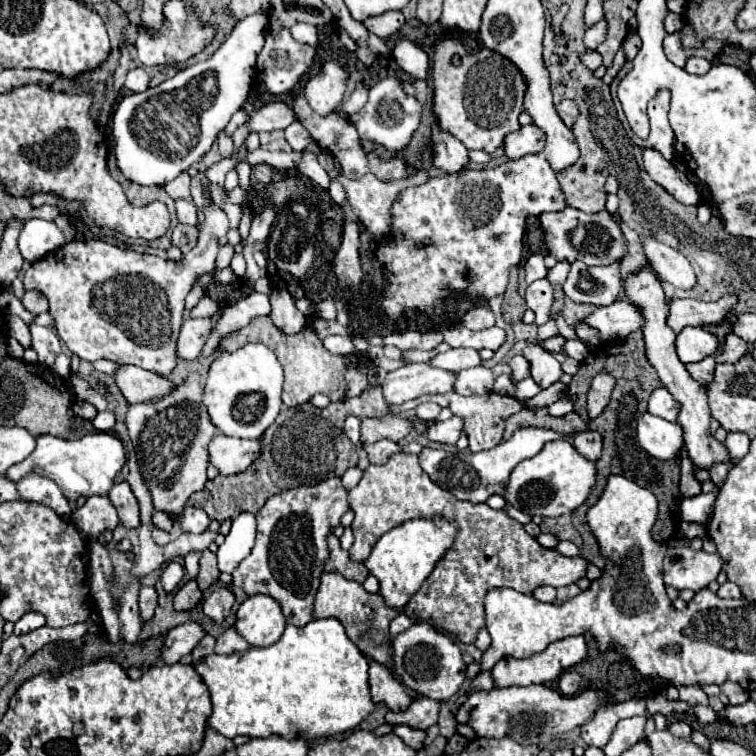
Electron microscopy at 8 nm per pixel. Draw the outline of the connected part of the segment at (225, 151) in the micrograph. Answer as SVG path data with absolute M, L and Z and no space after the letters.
M225 130L217 136L217 144L219 144L221 156L231 156L231 152L233 152L233 138L229 134L225 134Z

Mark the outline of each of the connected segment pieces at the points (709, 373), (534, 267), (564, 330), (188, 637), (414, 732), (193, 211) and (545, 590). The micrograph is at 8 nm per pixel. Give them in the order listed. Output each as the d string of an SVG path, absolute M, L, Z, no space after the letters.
M705 358L699 364L689 364L687 366L689 374L693 380L697 380L699 384L709 384L713 380L713 372L715 372L715 360L713 358Z
M533 254L529 256L527 264L525 264L525 280L527 284L539 280L539 278L545 278L547 276L547 268L545 268L545 262L543 262L543 256L541 254Z
M561 312L557 314L555 324L557 324L557 330L559 330L559 334L561 334L563 338L567 338L567 340L581 340L581 338L577 336L575 328L573 328L573 326L569 326L569 324L565 324L565 320L563 320L563 314L561 314Z
M185 622L175 626L173 630L167 632L163 648L159 652L159 658L165 664L175 664L179 662L181 656L191 654L191 650L197 646L197 642L205 636L203 628L197 622Z
M397 724L393 728L393 732L397 732L397 736L401 736L405 740L407 746L411 746L413 750L421 750L423 742L425 742L425 730L419 728L411 728L407 724Z
M175 200L177 206L177 218L181 224L187 226L197 226L197 206L187 200Z
M539 586L539 588L533 592L533 596L535 596L537 600L541 600L541 602L555 602L555 594L557 594L557 590L555 590L553 586Z

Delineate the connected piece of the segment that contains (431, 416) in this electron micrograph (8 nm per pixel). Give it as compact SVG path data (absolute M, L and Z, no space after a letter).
M423 402L415 408L415 412L417 412L417 418L421 418L425 422L433 422L433 420L437 420L437 416L441 412L441 406L433 404L433 402Z

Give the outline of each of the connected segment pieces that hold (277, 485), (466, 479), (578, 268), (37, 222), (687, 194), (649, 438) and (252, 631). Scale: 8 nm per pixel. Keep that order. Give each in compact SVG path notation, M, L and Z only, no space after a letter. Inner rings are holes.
M343 398L339 402L331 402L327 408L317 410L311 402L299 404L295 408L283 408L279 418L265 430L263 440L267 436L277 436L277 456L275 456L275 438L273 442L263 444L263 454L245 470L231 476L217 476L215 480L207 482L205 488L189 498L189 504L207 512L211 520L227 520L237 518L241 512L259 512L259 508L277 492L287 488L307 486L307 482L319 484L323 482L323 472L331 472L327 476L341 476L347 468L357 464L355 446L351 440L341 432L341 424L345 414L335 414L335 410L353 410L357 408L357 400ZM333 456L335 456L335 470L333 470ZM277 458L277 466L275 466Z
M519 428L509 440L497 444L497 448L483 450L483 452L445 452L445 450L433 450L433 448L423 448L419 454L419 464L421 468L429 474L429 478L441 486L443 490L449 490L455 498L459 500L469 500L473 504L485 502L491 494L505 494L505 480L509 480L509 472L527 458L533 458L535 454L541 452L543 444L549 440L559 440L565 438L553 430L543 430L543 428Z
M573 262L567 280L563 282L563 294L577 304L591 304L591 306L609 306L619 298L621 292L621 270L619 262L615 266L587 266L583 262Z
M31 218L23 224L19 234L19 250L27 262L37 262L49 252L67 244L63 232L57 228L55 222Z
M645 148L643 150L643 164L649 176L661 184L675 200L681 204L697 206L701 202L701 188L687 178L685 172L677 170L671 162L667 162L657 150Z
M645 412L637 420L637 440L641 448L657 460L671 460L683 448L683 428Z
M263 594L249 596L235 614L235 630L247 640L251 648L265 648L275 644L285 630L281 606Z

